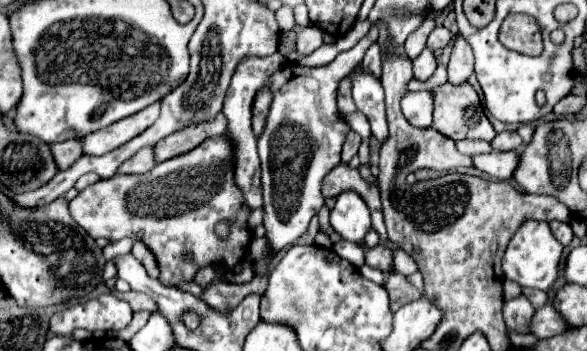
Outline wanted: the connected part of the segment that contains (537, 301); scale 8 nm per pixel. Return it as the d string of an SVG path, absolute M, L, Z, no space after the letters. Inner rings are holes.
M523 288L522 292L530 300L535 310L541 308L548 299L546 292L541 292L541 290L531 292L531 289L528 291L528 288Z

